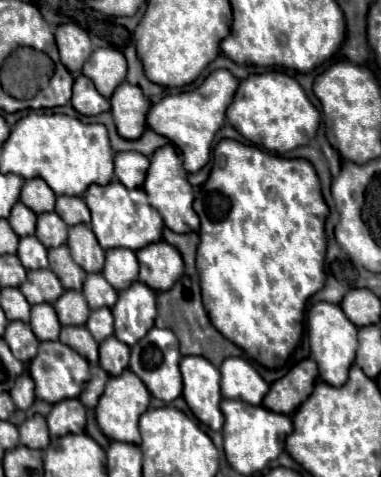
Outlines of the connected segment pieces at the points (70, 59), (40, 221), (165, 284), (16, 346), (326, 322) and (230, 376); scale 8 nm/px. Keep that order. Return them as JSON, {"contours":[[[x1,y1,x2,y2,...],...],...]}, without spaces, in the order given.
{"contours":[[[61,24,55,32,55,40,57,40,61,62,65,64,65,68,69,68,73,76,79,76,85,60,93,52,89,34,77,24]],[[45,212,45,216,37,218,37,238,45,244,45,248,57,248,67,242,69,226,55,214]],[[159,240,137,250,139,282,147,284,155,292,169,290,183,274,183,258,177,248]],[[9,322,3,340,9,344,13,356,17,356,17,360,21,360,25,364,31,362,33,356,37,354,39,340,35,338,29,324,25,324,25,322]],[[319,302,309,310,307,328,309,328,311,358,317,362,321,378,331,386,343,386,347,380,347,372,355,360,357,328,351,324,347,316,343,316,337,304,329,304,329,302]],[[227,358,221,364,221,394,225,398,243,400,247,404,261,404,269,392,269,384,245,358]]]}

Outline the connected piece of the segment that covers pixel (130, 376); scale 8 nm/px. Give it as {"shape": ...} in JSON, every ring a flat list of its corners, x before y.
{"shape":[[125,370,121,376,111,376,109,384,105,384,105,392,97,404,97,424,103,430,103,434,109,440,117,440,117,442,129,442,129,444,141,444,141,434,137,428,139,416,147,410,151,400,149,390,145,388,145,384,129,370]]}

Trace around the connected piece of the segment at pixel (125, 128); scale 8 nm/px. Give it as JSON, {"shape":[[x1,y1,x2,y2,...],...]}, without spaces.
{"shape":[[129,82,117,86,111,96,111,114,121,138,137,140,145,132,145,116,149,106,151,102,149,98,145,98,139,86,133,86]]}

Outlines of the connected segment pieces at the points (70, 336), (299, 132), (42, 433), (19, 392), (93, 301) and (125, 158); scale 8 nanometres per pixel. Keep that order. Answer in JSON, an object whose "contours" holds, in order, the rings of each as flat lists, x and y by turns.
{"contours":[[[85,326,63,328,59,340,63,344,67,344,69,348,73,348,77,354,81,354,89,364,97,364,97,360,99,360,97,342,93,340,93,336,89,334,89,330]],[[283,72,251,74,241,80,233,104,227,108,229,124,255,146,269,152,285,154,297,146,305,146,319,128,319,112,309,102,299,82]],[[41,414,27,418,19,426,19,434,21,434,21,444,27,446,27,448,43,450,43,448,49,446,49,430,47,430,45,418]],[[25,372,25,376,21,376,21,380,17,380,17,384,13,386,13,392,9,392,19,410,27,410,33,404,33,400,35,400,33,388,35,388,35,384,33,384,31,376]],[[87,274,85,284,83,284,83,296,91,310,97,310,103,306,113,308,113,304,117,302,117,292,103,278,103,274]],[[139,152,115,154,115,178,129,190,143,186,147,168,149,168,149,158]]]}

